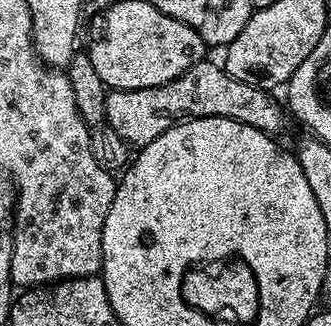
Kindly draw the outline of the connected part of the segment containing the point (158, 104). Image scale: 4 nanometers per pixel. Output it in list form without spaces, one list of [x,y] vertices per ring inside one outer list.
[[[204,58],[184,70],[180,78],[164,82],[164,86],[148,86],[144,90],[115,88],[107,91],[106,123],[134,150],[148,146],[148,142],[156,142],[156,138],[160,138],[160,134],[172,126],[200,118],[228,118],[278,138],[286,128],[288,112],[283,101],[278,101],[274,96],[277,95],[265,88],[248,86],[248,82],[232,78],[221,63],[209,64],[209,59]]]

